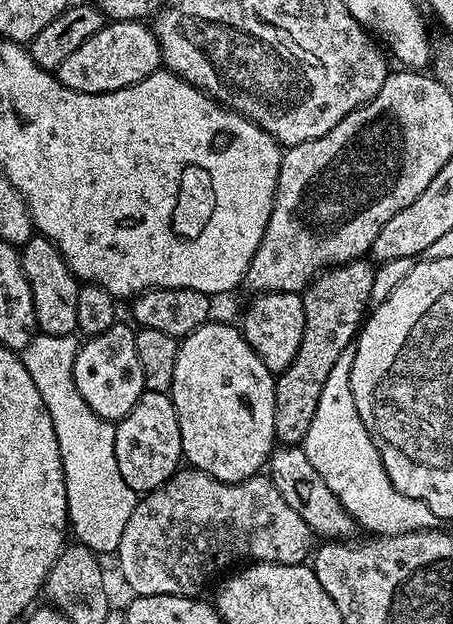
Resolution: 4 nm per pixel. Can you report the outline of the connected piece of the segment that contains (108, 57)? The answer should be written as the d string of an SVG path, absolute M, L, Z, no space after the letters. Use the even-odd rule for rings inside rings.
M117 20L105 23L74 54L68 55L57 68L54 76L59 84L70 90L78 90L82 94L102 94L122 90L126 86L134 86L142 82L161 67L160 48L155 33L142 22L134 20Z

